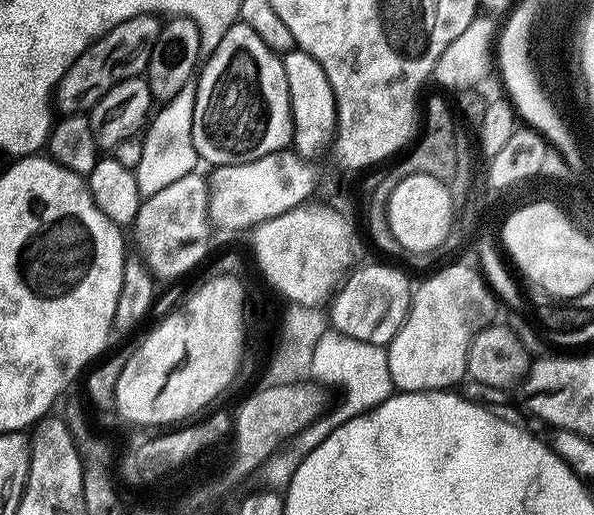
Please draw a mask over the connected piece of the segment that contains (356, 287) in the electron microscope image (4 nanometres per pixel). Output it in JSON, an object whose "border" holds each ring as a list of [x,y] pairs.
{"border":[[[372,263],[351,275],[352,272],[343,280],[342,286],[331,300],[331,326],[358,341],[387,348],[392,338],[400,332],[400,327],[408,315],[408,308],[412,305],[413,288],[408,288],[408,279],[398,268],[383,267],[380,263]]]}

